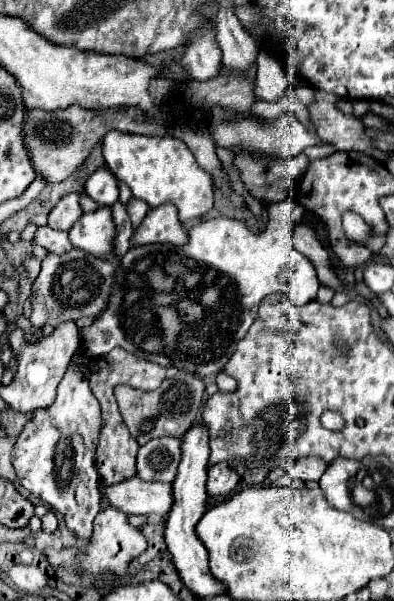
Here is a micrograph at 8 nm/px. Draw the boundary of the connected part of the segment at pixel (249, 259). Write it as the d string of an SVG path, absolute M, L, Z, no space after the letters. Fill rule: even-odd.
M285 200L272 204L268 208L269 226L265 232L253 234L243 222L233 218L211 218L193 228L189 228L189 240L185 246L177 248L171 244L147 244L133 246L121 258L119 270L115 270L115 286L111 288L111 298L107 302L107 310L93 320L91 326L79 330L83 352L89 358L97 358L109 354L113 348L123 348L143 360L155 362L159 366L177 366L181 370L199 374L201 378L209 374L217 374L225 368L231 358L237 342L247 334L249 326L257 318L259 302L267 294L283 292L297 306L303 306L315 300L319 290L319 280L313 264L295 250L292 242L291 222L295 218L303 218L303 206L297 202ZM287 262L297 264L289 282L279 282L279 272ZM223 304L223 314L211 314L211 310ZM181 314L183 314L183 332L179 334L179 342L173 346L173 330L181 330Z

